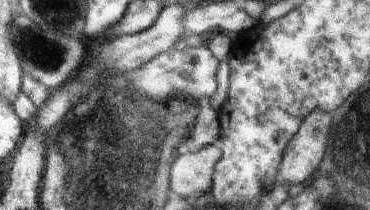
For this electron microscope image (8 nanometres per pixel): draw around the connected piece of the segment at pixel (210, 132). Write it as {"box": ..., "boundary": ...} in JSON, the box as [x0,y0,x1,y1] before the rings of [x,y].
{"box":[178,98,220,153],"boundary":[[[210,98],[198,102],[198,112],[189,137],[179,147],[178,153],[197,153],[201,148],[214,145],[220,139],[219,113],[210,107]]]}

